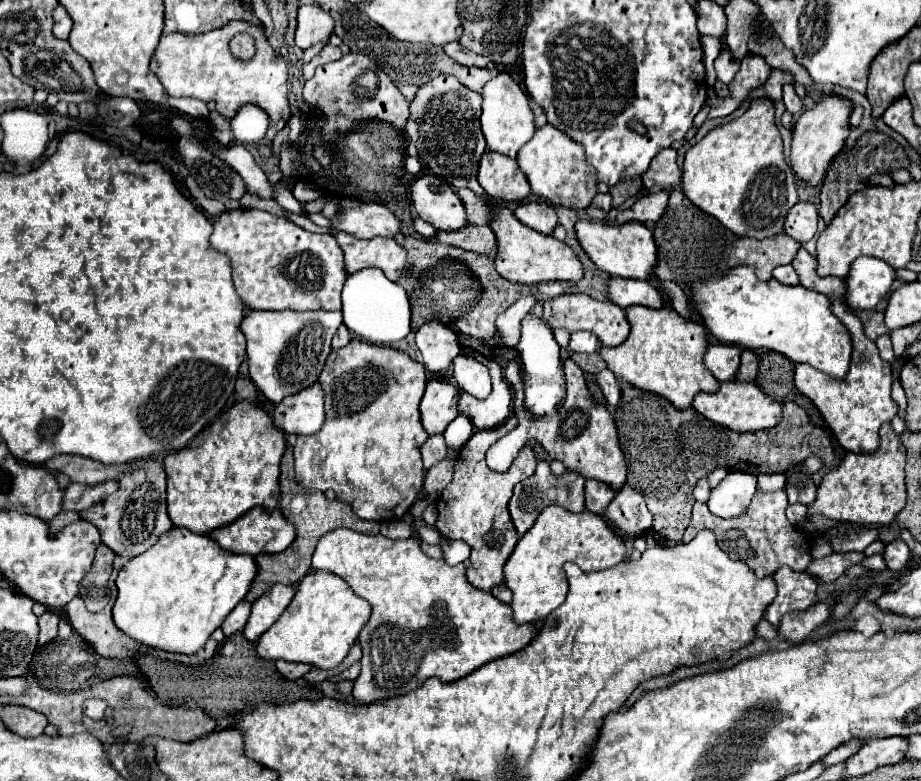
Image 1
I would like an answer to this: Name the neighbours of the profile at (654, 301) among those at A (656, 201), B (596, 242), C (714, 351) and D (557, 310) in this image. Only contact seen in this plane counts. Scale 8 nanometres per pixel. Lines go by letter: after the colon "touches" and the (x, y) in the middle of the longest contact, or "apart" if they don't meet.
A: apart
B: touches (630, 277)
C: apart
D: touches (615, 303)

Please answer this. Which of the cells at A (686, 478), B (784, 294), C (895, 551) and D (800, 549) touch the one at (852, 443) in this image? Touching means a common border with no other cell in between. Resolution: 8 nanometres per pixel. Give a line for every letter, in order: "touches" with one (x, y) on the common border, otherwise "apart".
A: touches (830, 433)
B: touches (849, 359)
C: apart
D: apart

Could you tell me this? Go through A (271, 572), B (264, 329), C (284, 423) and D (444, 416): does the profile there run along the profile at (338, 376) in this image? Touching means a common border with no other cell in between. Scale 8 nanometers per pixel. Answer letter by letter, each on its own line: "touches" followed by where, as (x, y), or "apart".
A: touches (355, 513)
B: touches (324, 365)
C: touches (324, 412)
D: touches (419, 409)

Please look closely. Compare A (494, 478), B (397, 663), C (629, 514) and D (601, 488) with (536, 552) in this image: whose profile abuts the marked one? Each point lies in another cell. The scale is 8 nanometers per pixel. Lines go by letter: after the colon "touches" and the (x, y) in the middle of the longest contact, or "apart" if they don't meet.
A: touches (508, 558)
B: touches (516, 621)
C: touches (613, 527)
D: touches (594, 512)

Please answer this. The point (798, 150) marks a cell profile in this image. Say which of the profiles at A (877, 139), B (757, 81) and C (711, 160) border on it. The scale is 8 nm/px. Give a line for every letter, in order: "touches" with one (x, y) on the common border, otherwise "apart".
A: touches (829, 165)
B: apart
C: touches (793, 172)

